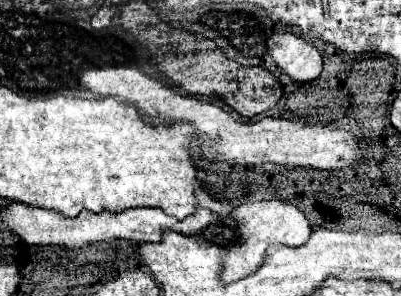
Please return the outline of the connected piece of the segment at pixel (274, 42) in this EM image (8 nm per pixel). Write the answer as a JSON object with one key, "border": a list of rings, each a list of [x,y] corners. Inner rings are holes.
{"border":[[[274,32],[268,38],[268,52],[274,62],[296,82],[308,82],[320,76],[322,56],[310,42],[292,32]]]}

